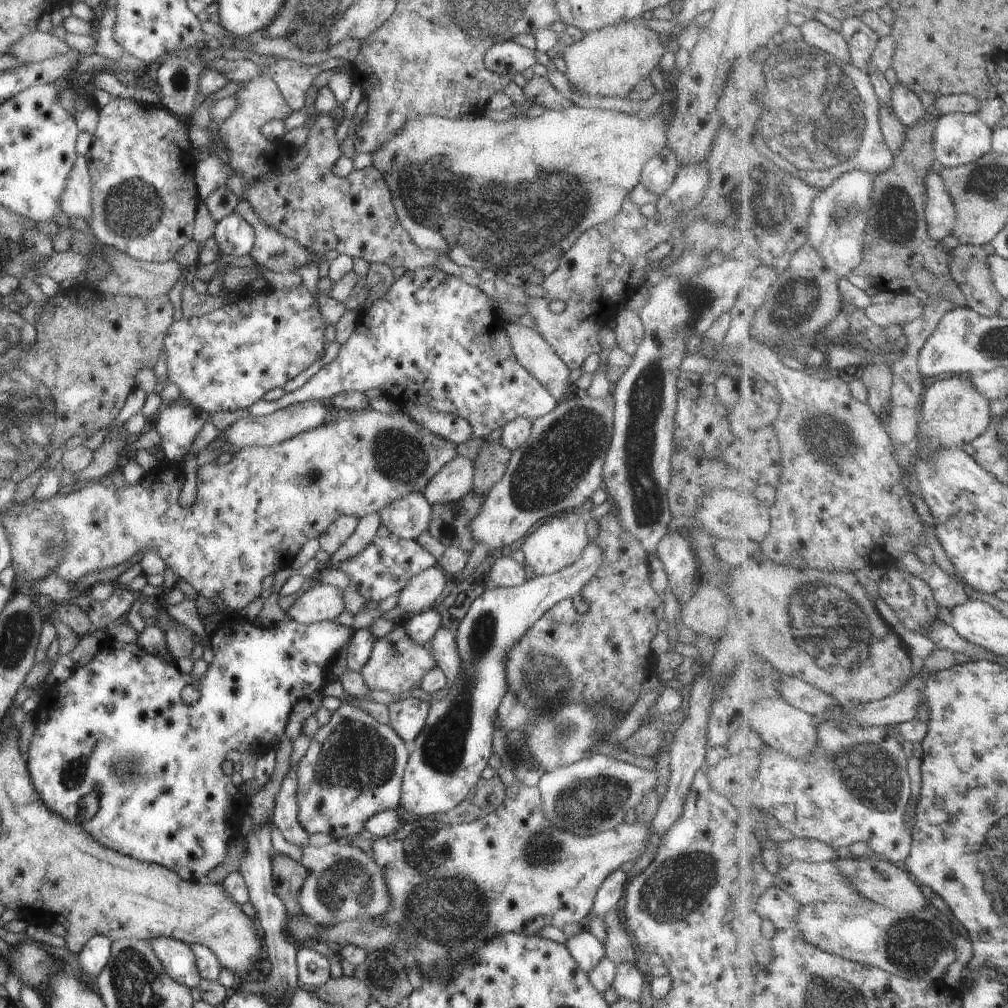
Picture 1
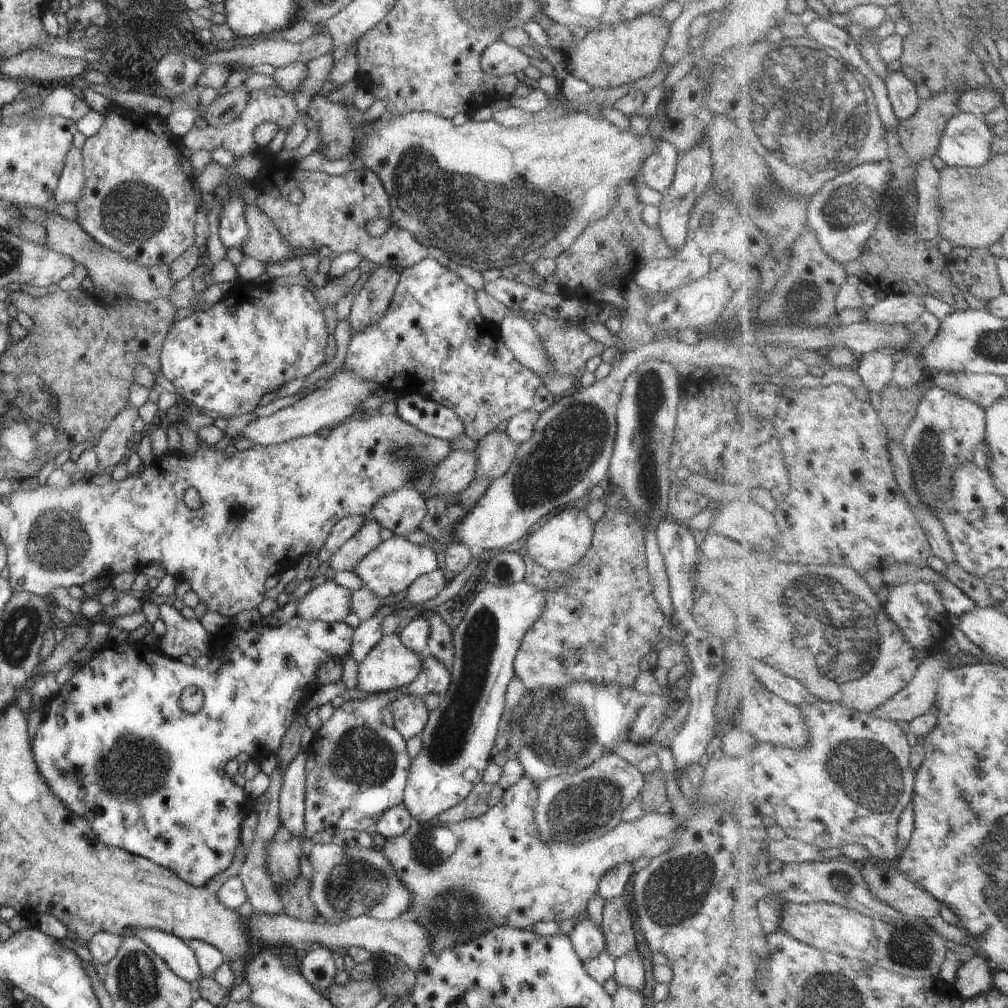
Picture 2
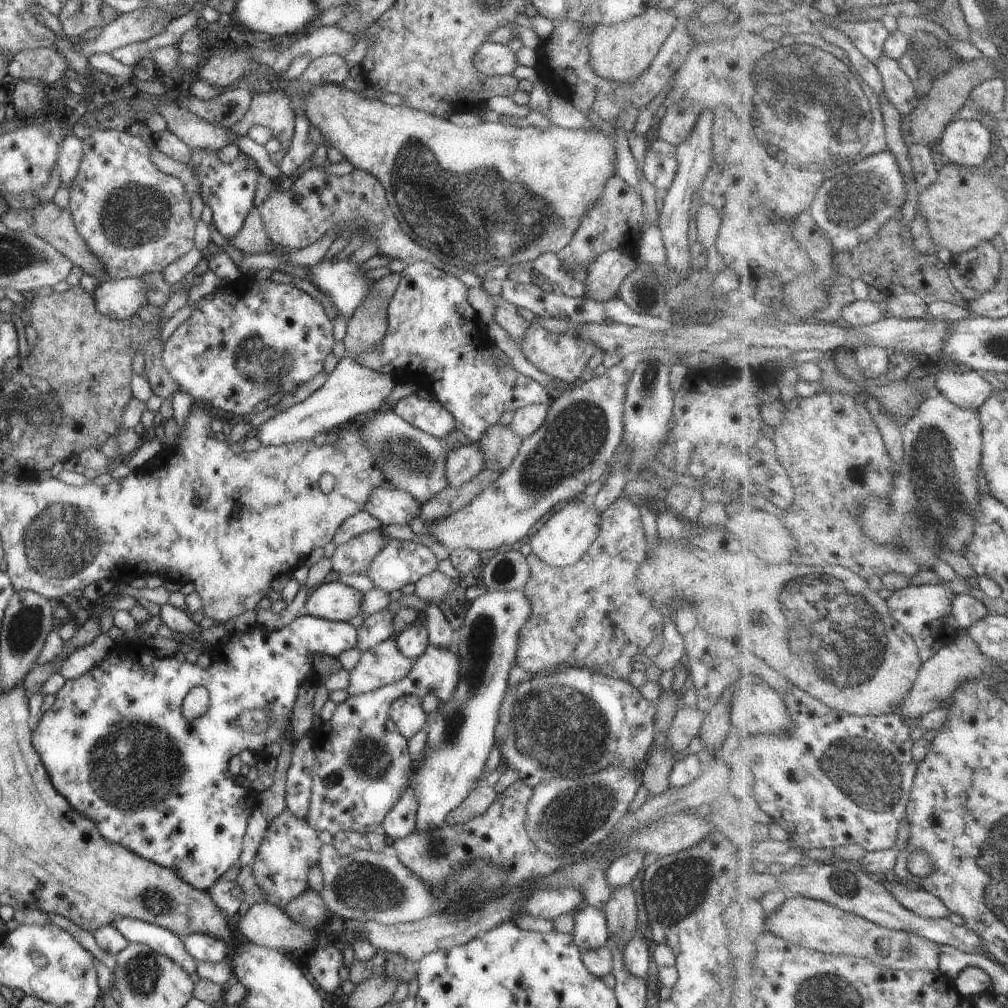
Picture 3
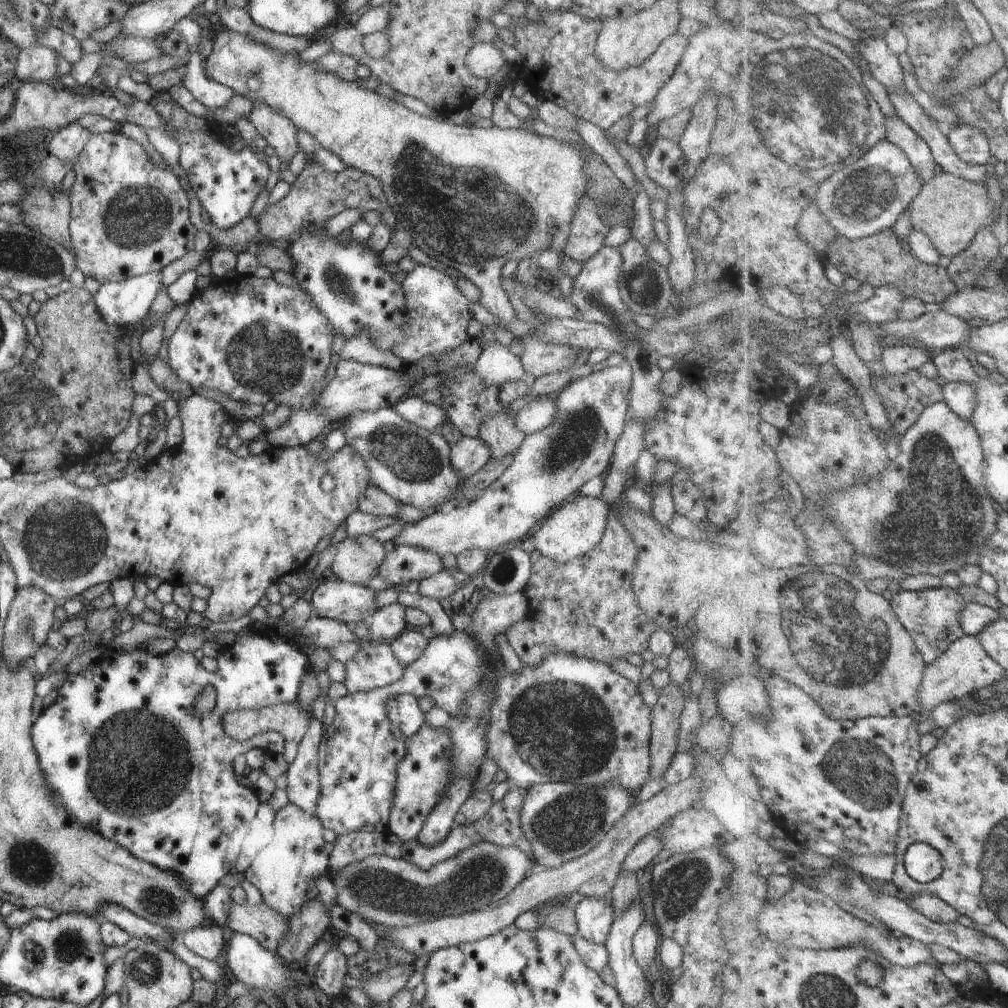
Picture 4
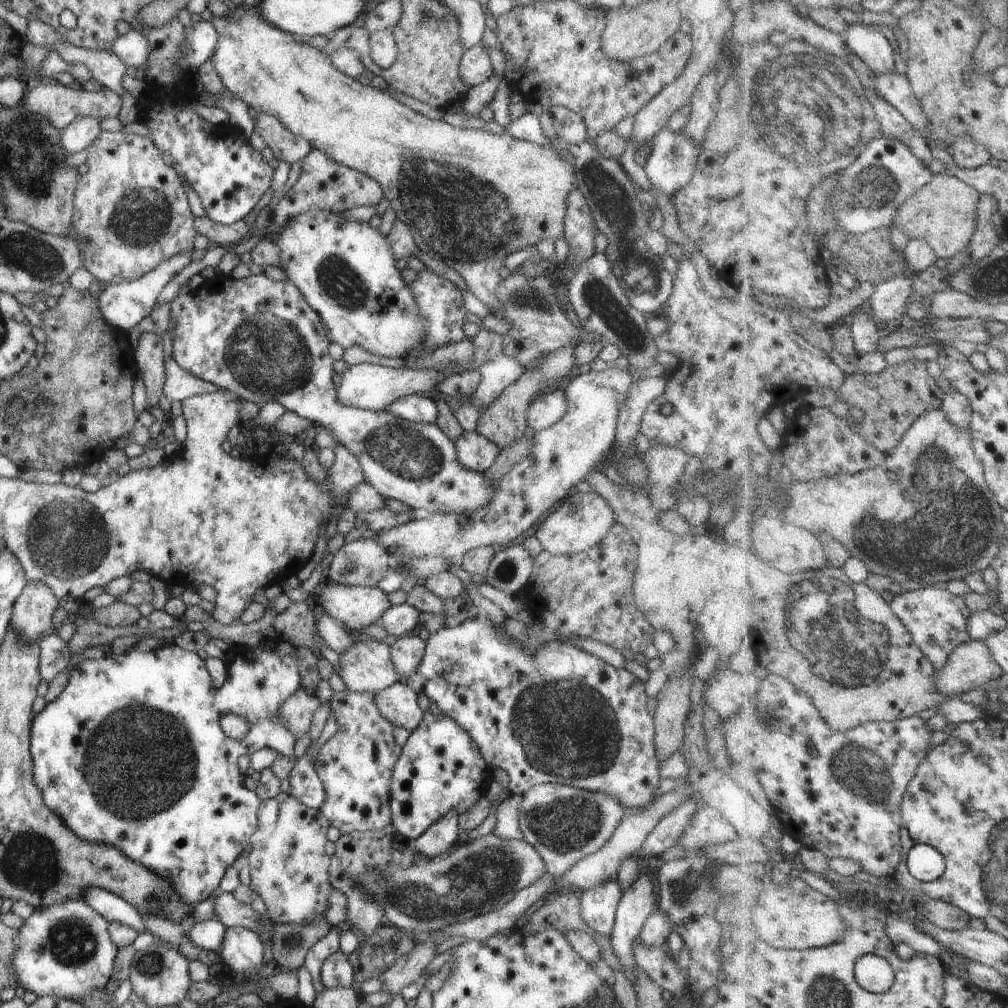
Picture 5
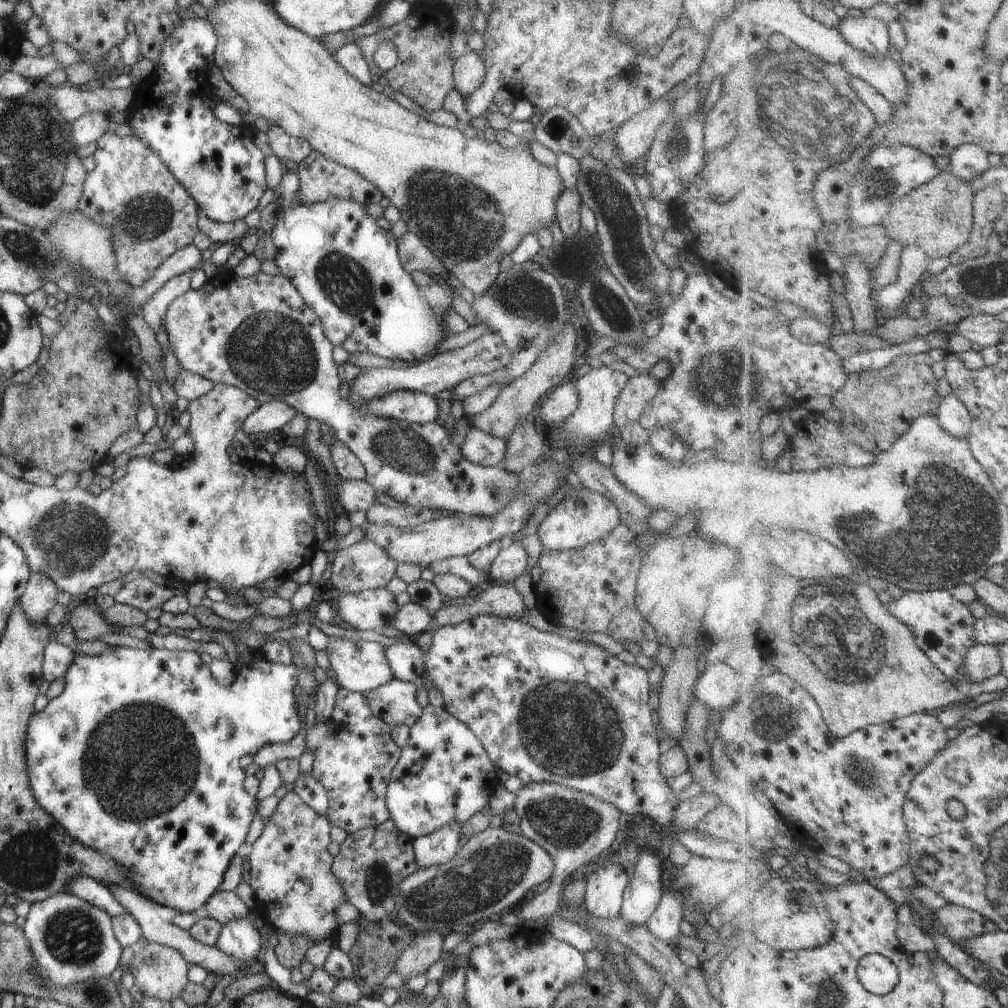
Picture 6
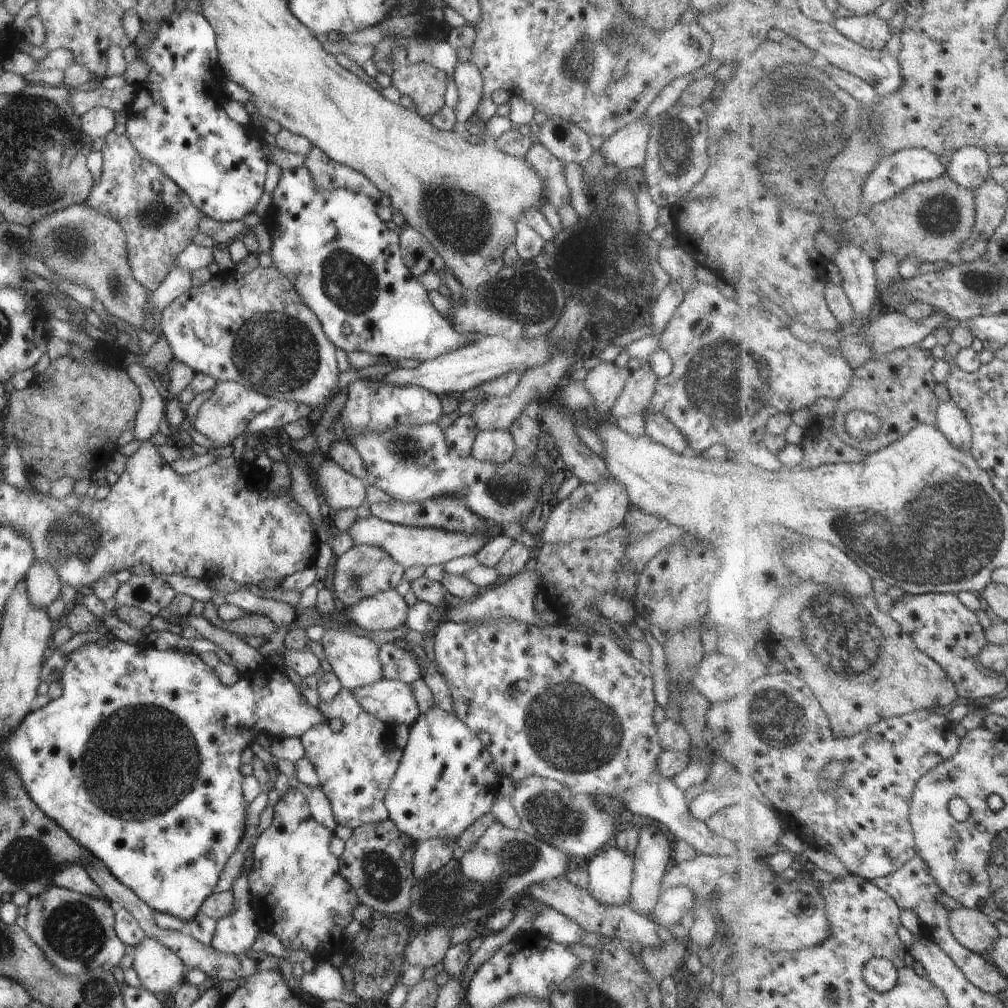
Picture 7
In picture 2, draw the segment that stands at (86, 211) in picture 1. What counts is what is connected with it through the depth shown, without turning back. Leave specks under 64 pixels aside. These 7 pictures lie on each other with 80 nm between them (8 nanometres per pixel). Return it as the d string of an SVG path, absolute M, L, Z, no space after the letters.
M70 145L65 154L59 181L52 194L57 203L69 201L74 204L75 201L78 201L84 184L82 165L80 150Z

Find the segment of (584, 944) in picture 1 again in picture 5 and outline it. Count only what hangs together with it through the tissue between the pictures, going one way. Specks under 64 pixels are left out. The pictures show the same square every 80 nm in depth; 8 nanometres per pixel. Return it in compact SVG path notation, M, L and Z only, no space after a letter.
M616 878L583 889L580 915L584 924L599 934L609 934L621 895L622 888Z

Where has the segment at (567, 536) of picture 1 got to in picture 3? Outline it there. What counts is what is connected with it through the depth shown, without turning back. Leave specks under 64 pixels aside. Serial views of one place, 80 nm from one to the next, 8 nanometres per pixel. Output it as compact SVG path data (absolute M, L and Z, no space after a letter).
M570 500L559 512L549 516L543 526L529 537L528 544L531 553L543 564L563 568L579 561L597 537L597 532L599 532L599 514L591 508L588 501Z

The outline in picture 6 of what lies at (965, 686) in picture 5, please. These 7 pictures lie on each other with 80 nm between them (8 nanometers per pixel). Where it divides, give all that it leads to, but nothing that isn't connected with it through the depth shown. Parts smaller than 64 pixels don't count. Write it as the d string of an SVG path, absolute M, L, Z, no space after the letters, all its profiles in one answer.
M983 645L969 649L966 656L964 673L970 676L974 683L991 677L1002 676L1002 654L997 645Z

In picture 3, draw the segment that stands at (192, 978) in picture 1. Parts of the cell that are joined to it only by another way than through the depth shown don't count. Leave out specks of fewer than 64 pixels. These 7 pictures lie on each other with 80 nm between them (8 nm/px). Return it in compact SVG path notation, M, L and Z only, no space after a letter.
M115 918L114 928L127 943L149 946L156 954L173 960L189 976L196 972L197 962L185 950L181 936L165 928L131 918Z

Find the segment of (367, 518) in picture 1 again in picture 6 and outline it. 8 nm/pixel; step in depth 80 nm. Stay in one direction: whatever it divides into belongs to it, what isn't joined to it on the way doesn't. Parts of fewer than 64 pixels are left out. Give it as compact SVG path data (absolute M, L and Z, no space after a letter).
M361 540L346 548L336 550L335 558L331 562L331 576L329 585L337 589L340 594L355 594L369 589L383 589L384 586L393 578L396 569L396 561L387 556L387 553L377 546L373 541Z

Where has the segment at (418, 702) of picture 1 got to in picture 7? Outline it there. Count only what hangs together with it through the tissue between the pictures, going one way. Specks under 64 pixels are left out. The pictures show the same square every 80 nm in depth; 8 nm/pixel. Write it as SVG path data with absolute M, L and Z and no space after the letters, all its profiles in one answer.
M381 677L349 692L357 704L386 726L391 724L409 725L420 713L408 684Z

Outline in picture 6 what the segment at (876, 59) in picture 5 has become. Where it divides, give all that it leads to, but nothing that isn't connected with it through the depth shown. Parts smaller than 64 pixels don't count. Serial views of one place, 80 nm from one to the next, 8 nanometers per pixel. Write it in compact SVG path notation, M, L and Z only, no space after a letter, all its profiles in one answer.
M847 17L838 24L849 44L872 57L889 56L891 36L886 22L877 17Z

